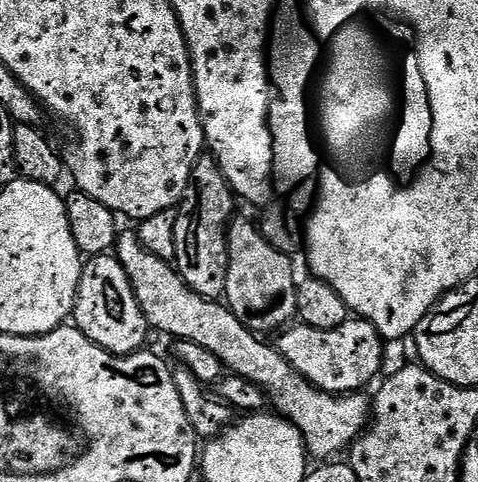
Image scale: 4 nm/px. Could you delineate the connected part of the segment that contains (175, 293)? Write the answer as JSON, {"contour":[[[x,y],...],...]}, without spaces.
{"contour":[[[123,232],[119,236],[116,256],[132,283],[147,326],[167,333],[170,339],[196,342],[204,347],[204,351],[212,351],[212,355],[216,355],[216,359],[220,359],[222,366],[233,376],[243,377],[260,386],[268,394],[273,412],[300,430],[311,458],[333,458],[330,457],[333,453],[340,452],[342,448],[343,452],[362,436],[372,412],[371,398],[365,397],[365,392],[335,395],[315,389],[282,358],[273,344],[265,345],[262,342],[265,340],[240,323],[225,304],[201,297],[189,289],[177,268],[171,262],[156,259],[156,255],[144,248],[133,232]]]}

